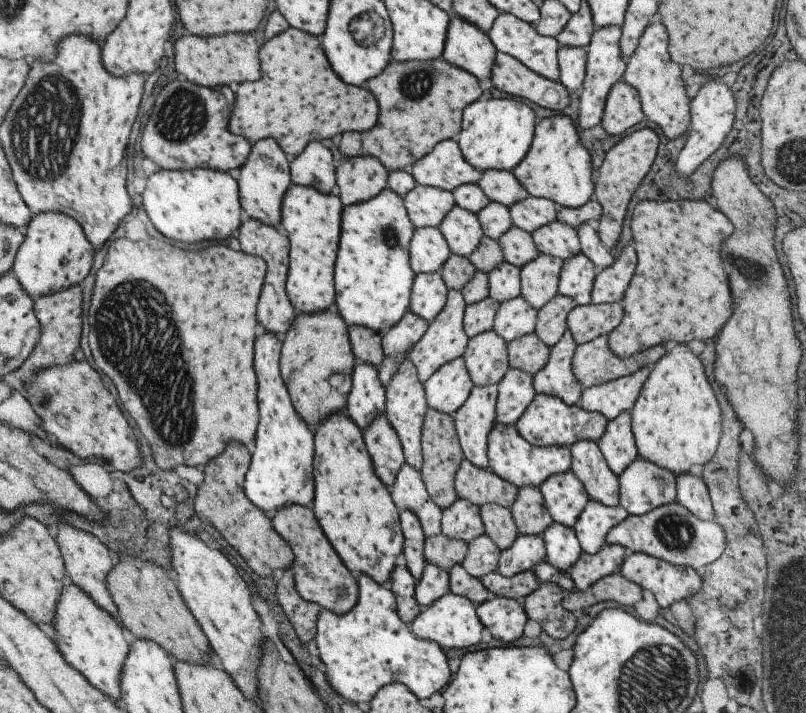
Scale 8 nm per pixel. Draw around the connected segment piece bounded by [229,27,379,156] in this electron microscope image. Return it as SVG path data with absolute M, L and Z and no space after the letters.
M288 27L288 30L277 34L260 48L260 60L262 60L262 78L258 82L242 81L236 90L235 103L229 120L232 134L247 138L252 144L260 138L270 136L280 144L280 148L288 156L296 156L312 140L332 138L334 134L342 134L346 130L363 133L379 122L379 104L376 97L366 86L348 86L334 74L319 37Z

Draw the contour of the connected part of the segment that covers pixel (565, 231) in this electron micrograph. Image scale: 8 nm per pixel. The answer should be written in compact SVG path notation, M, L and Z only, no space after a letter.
M558 219L541 226L531 235L536 248L542 254L552 255L566 261L581 252L577 229Z

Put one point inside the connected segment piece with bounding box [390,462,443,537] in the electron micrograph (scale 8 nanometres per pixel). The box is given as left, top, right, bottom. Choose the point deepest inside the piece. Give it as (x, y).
(409, 492)

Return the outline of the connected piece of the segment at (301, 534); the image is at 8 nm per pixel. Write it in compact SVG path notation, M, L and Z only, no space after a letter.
M282 505L271 521L276 532L288 541L292 547L295 560L291 564L295 587L304 600L315 602L322 609L336 613L346 614L356 606L359 595L357 580L352 577L351 571L346 568L334 547L330 544L319 525L314 511L306 505Z

